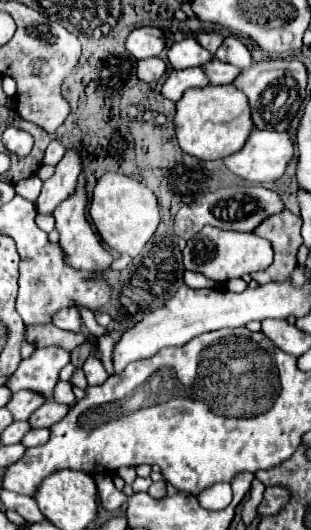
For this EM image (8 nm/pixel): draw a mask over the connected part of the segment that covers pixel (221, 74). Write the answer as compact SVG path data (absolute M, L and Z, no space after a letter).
M217 58L203 64L203 70L205 70L211 84L231 84L235 80L235 76L241 72L239 68L235 68L231 64L225 64L225 62L217 60Z

